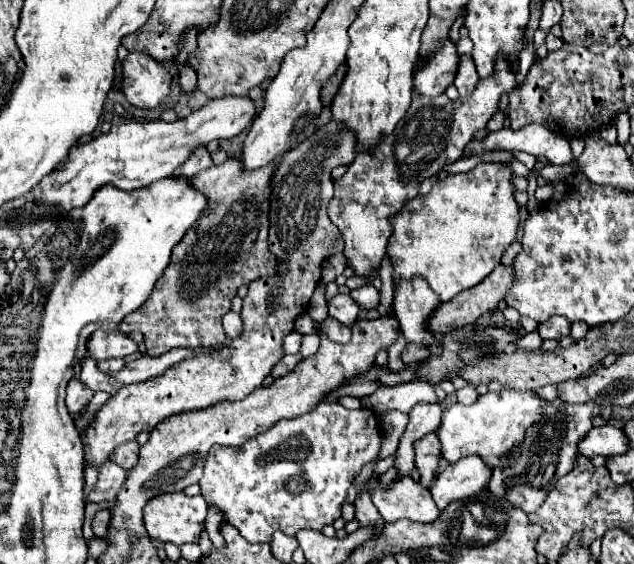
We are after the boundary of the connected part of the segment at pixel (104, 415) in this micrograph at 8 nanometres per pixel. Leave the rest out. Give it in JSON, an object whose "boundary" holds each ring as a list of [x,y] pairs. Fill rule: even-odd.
{"boundary":[[[329,121],[299,147],[283,155],[273,175],[269,249],[273,255],[279,255],[283,271],[287,273],[261,277],[249,283],[249,293],[243,299],[241,311],[243,335],[239,339],[233,339],[221,351],[179,361],[161,377],[121,387],[111,395],[83,431],[85,467],[101,467],[119,445],[133,441],[141,431],[153,431],[163,419],[175,413],[205,409],[219,401],[245,399],[253,389],[261,387],[261,381],[283,357],[283,337],[293,331],[295,317],[307,309],[317,281],[321,279],[323,259],[343,251],[341,233],[331,225],[327,205],[333,197],[331,169],[349,165],[353,157],[355,135],[335,121]]]}

